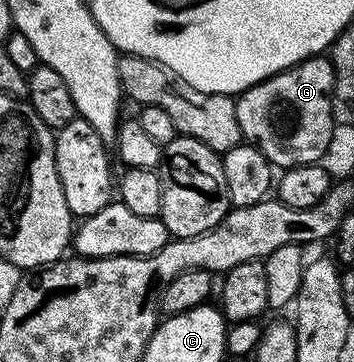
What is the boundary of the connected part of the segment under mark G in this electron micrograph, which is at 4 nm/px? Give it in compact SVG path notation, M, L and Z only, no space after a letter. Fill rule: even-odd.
M326 54L302 59L294 67L279 71L257 85L239 92L235 99L237 125L240 136L256 146L263 143L261 153L279 169L300 167L302 163L318 163L331 147L337 124L331 113L331 92L335 90L335 70ZM275 107L287 107L295 115L295 127L287 127L287 139L283 143L267 143L271 139L271 115Z

